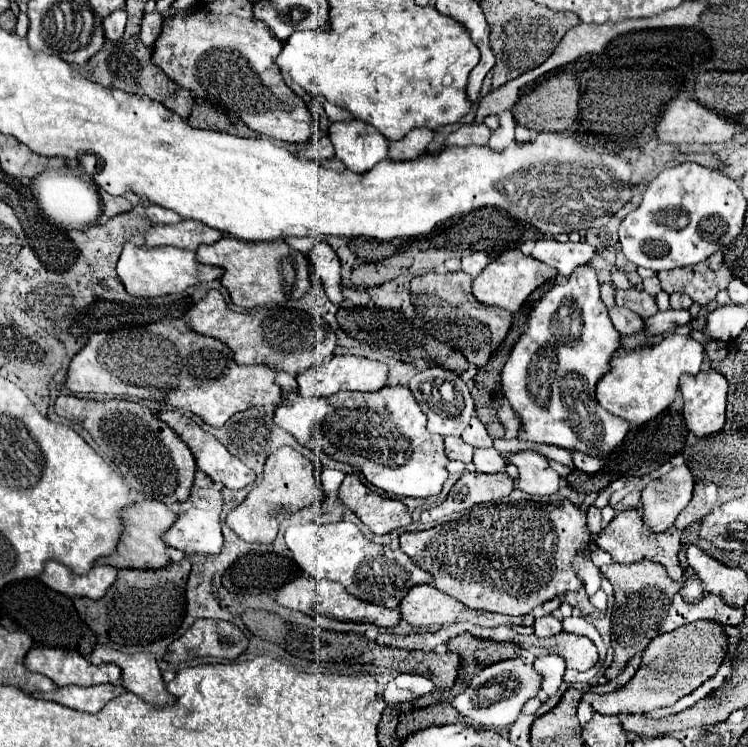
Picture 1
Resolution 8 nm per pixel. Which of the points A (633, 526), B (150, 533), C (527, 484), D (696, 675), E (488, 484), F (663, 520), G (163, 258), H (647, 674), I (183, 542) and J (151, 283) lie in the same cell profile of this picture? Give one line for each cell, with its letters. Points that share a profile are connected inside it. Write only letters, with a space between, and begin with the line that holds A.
A
B
C
D H
E
F
G J
I

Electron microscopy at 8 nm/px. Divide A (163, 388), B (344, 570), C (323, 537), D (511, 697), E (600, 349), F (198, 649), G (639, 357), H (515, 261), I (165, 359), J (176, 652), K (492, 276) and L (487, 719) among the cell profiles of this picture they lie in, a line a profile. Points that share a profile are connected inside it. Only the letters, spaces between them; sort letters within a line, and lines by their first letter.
A I
B C
D L
E
F J
G
H K

